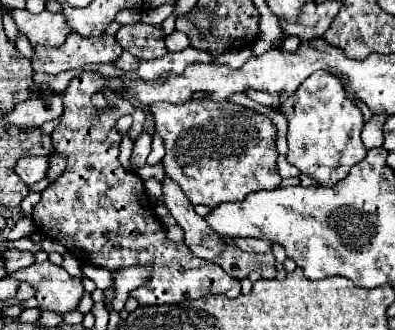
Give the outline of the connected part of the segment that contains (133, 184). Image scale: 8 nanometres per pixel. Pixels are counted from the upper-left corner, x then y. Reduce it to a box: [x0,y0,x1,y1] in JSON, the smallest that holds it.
[33,72,241,306]

